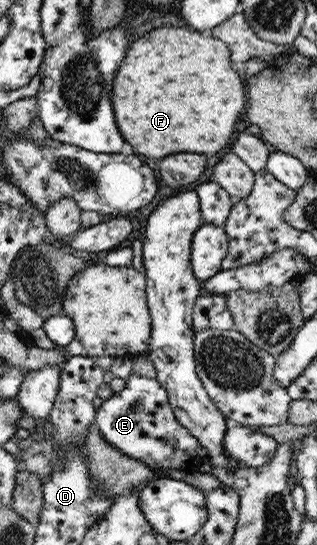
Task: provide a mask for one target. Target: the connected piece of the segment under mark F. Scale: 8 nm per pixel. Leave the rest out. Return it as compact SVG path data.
M175 26L155 28L129 44L127 54L115 74L111 102L117 126L137 154L147 158L163 158L173 152L215 154L229 144L231 132L247 98L241 76L231 70L229 54L231 52L223 42L203 38L195 30Z

